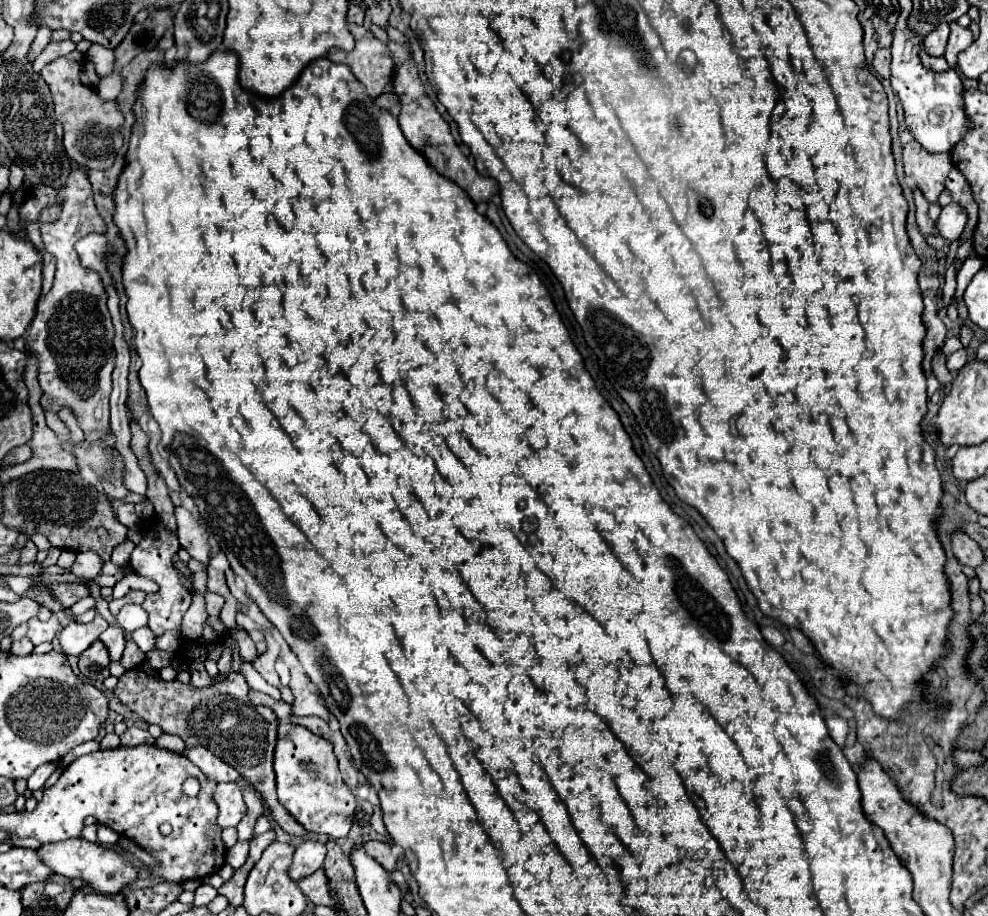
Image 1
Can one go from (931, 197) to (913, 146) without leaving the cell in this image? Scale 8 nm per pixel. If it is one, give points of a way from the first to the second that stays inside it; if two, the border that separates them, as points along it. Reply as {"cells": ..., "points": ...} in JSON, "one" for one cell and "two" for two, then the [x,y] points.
{"cells":"one","points":[[921,174]]}

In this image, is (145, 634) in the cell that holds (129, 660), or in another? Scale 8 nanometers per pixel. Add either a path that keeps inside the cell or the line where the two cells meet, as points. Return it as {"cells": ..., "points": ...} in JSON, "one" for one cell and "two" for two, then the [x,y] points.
{"cells":"two","points":[[130,639],[132,639],[132,641],[134,641],[134,643],[136,643],[136,645],[138,645],[138,647],[144,653],[146,653]]}

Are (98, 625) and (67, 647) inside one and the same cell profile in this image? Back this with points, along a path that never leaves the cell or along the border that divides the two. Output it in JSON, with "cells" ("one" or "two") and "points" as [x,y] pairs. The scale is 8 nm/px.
{"cells":"one","points":[[83,640]]}

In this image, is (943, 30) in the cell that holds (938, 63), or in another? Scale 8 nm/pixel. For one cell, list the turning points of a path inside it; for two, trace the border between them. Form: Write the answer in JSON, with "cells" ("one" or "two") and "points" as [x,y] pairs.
{"cells":"two","points":[[921,42],[924,44],[926,53],[928,53],[928,55],[944,56]]}

